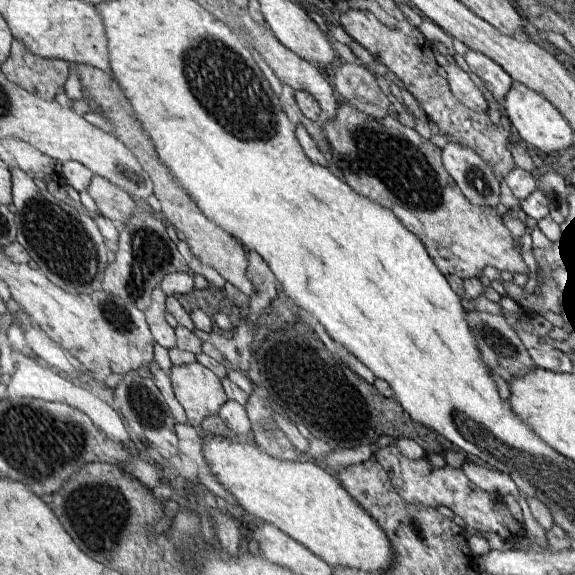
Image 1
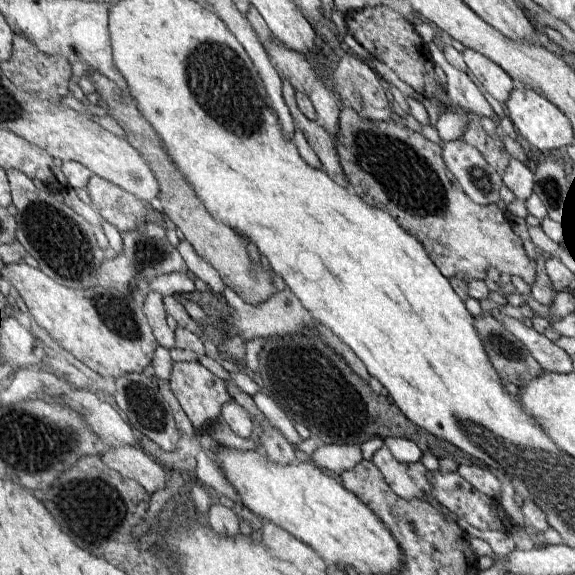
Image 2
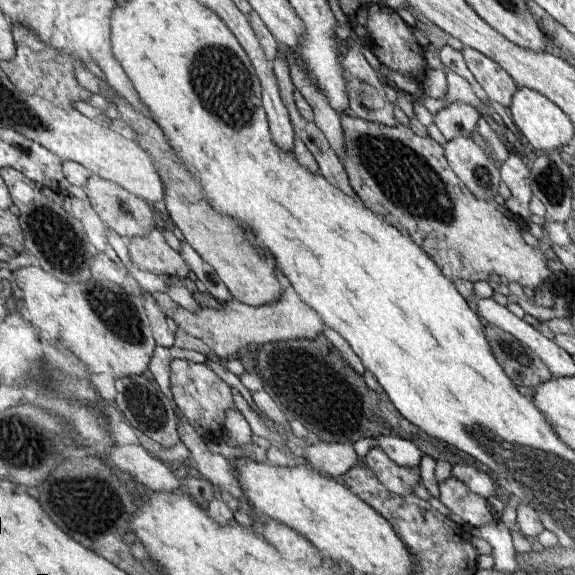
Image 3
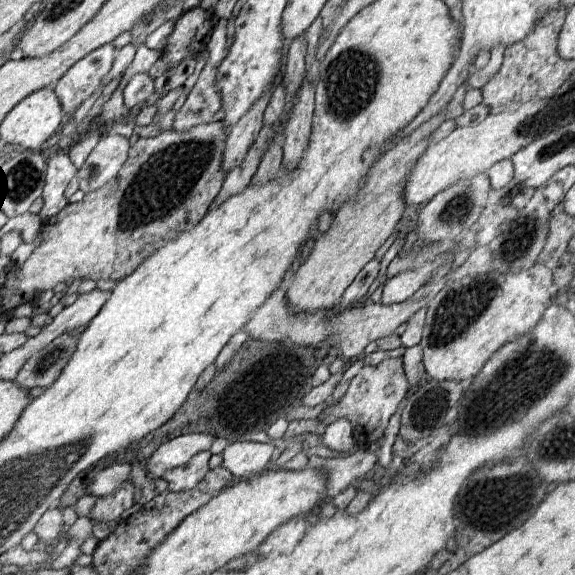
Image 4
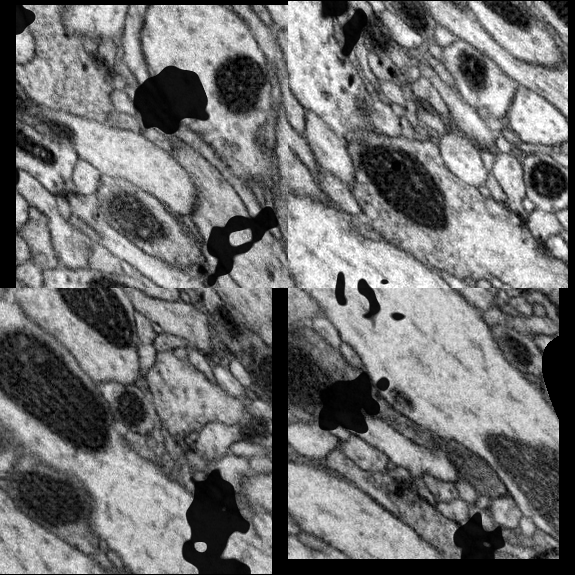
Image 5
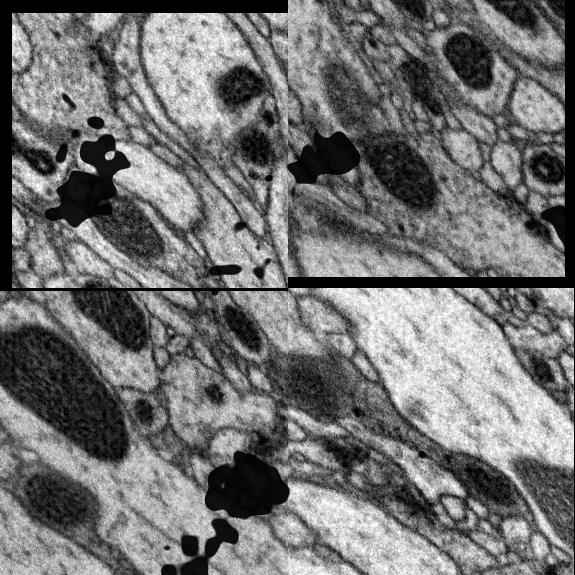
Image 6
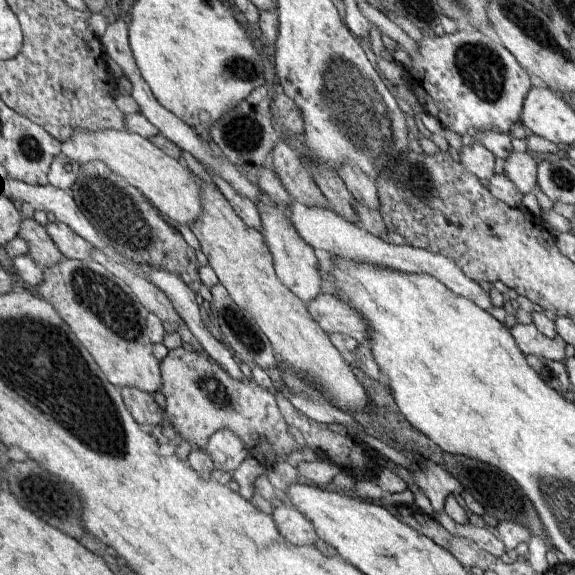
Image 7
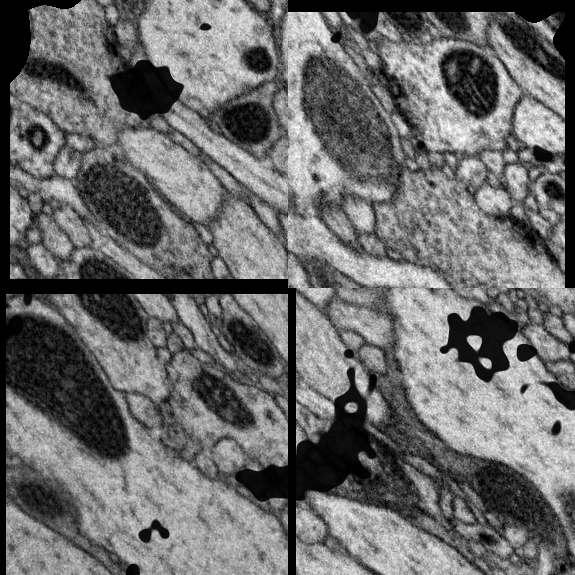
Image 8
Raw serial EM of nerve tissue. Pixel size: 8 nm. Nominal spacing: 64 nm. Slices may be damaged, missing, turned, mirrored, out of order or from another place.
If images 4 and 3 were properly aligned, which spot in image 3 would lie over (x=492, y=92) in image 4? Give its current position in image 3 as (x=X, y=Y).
(x=82, y=92)

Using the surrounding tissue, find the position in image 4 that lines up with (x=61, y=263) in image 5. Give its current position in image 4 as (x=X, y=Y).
(x=529, y=259)

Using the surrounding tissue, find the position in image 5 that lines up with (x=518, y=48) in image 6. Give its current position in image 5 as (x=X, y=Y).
(x=521, y=59)

